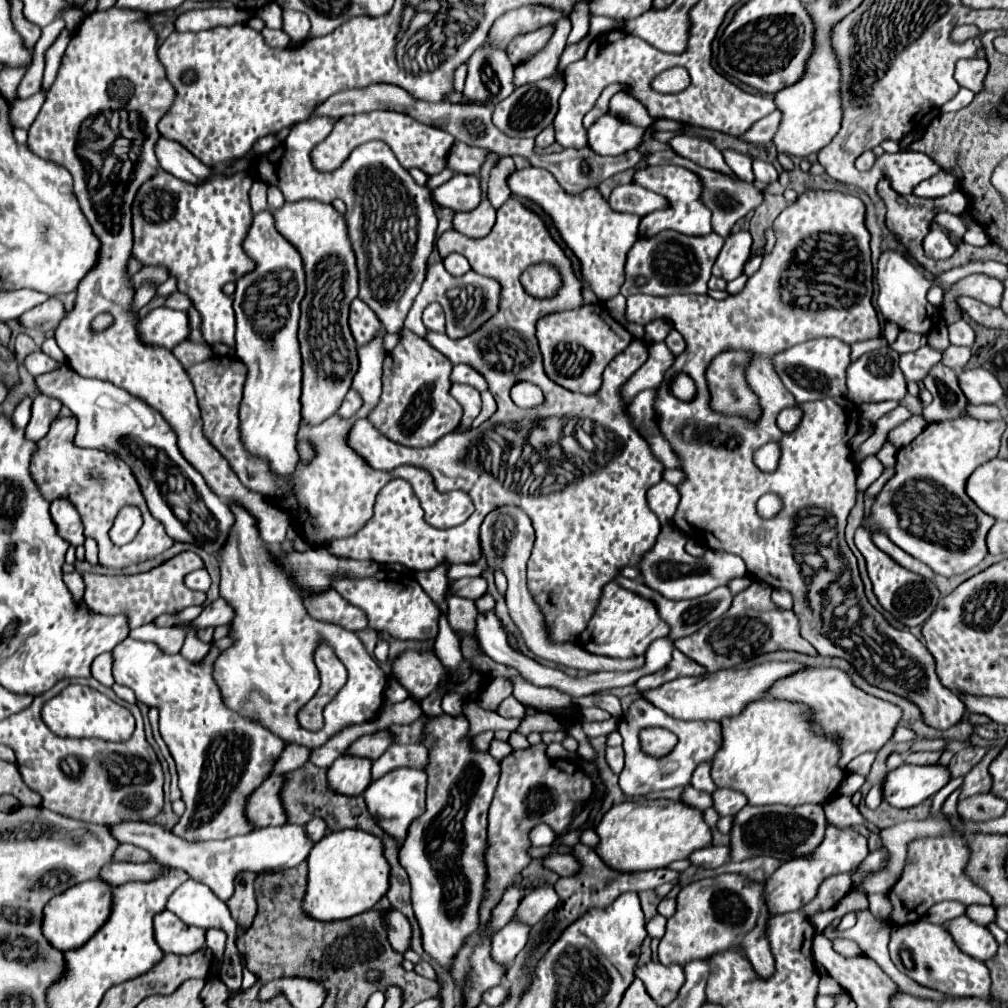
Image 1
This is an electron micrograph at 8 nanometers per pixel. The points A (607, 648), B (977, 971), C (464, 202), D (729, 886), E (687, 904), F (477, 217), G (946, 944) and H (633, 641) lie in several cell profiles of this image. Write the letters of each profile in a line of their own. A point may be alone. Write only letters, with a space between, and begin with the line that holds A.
A H
B G
C
D E
F

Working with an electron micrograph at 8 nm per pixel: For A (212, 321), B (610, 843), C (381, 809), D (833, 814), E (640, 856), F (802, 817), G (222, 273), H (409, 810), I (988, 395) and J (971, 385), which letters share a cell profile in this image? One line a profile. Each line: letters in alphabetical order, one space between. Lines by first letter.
A G
B E
C H
D
F
I J

